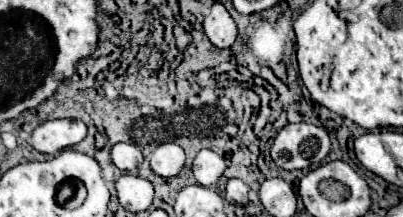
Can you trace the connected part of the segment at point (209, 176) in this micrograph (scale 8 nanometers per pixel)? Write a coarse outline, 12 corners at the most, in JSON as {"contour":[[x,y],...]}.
{"contour":[[200,150],[192,164],[202,186],[220,180],[224,158],[212,150]]}

